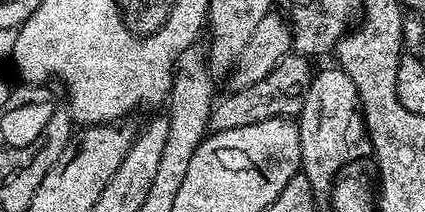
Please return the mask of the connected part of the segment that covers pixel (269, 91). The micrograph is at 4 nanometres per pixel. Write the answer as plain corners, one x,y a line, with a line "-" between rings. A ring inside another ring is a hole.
288,54
269,70
269,74
261,82
257,82
248,88
228,91
228,96
224,100
216,99
214,101
211,117
207,123
211,132
224,132
233,130
237,126
249,126
262,120
272,119
276,115
275,104
287,104
288,113
298,113
303,107
303,96
309,90
313,67
303,56

